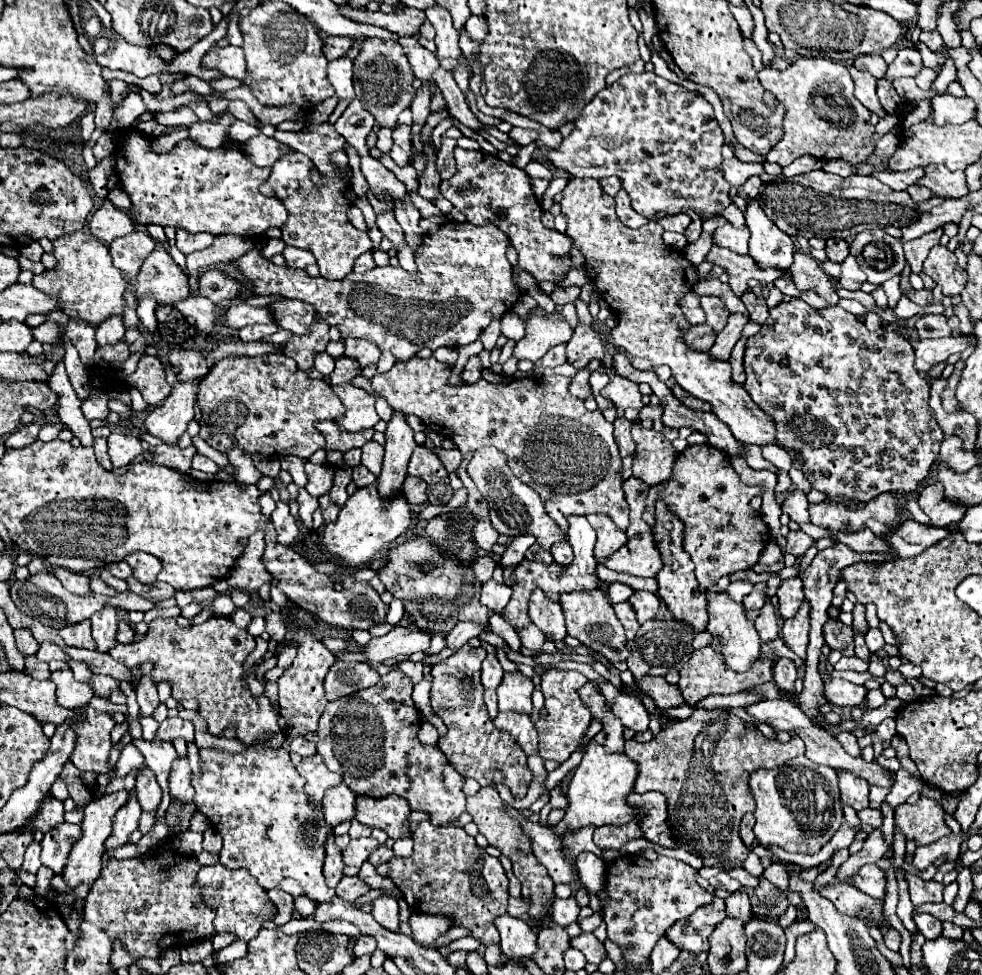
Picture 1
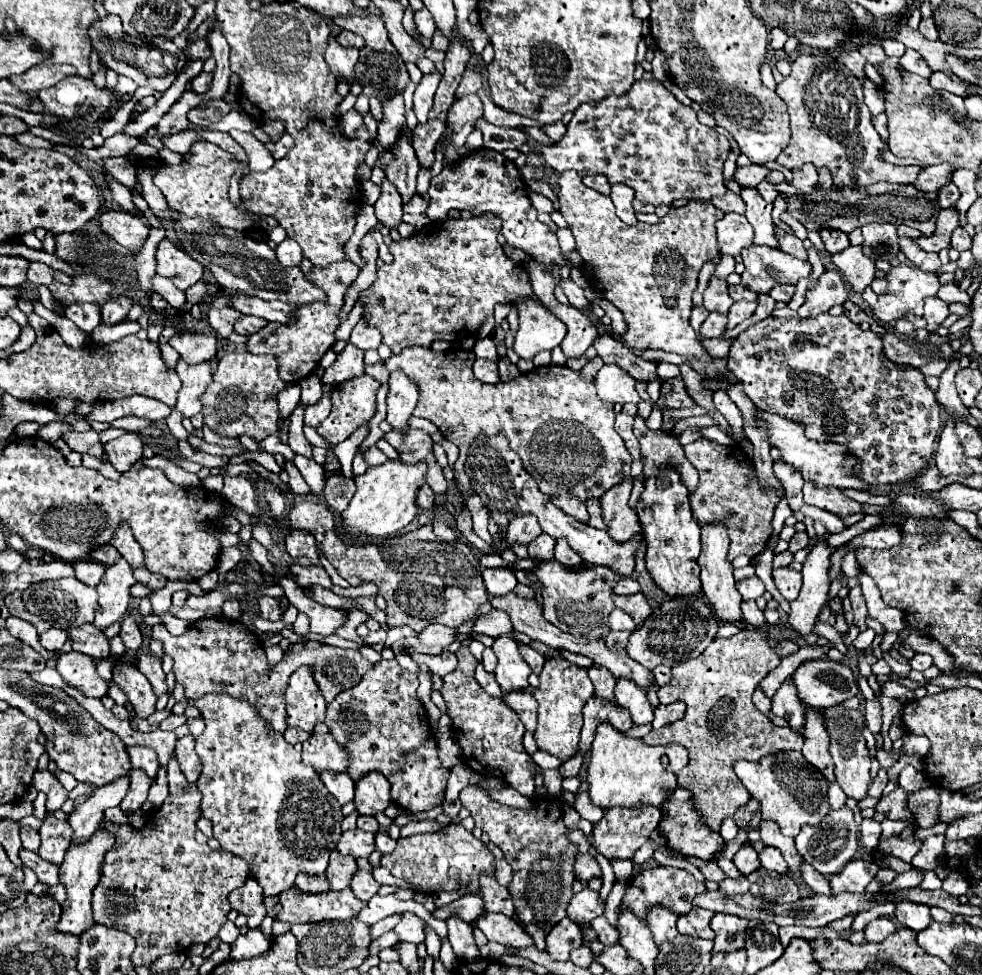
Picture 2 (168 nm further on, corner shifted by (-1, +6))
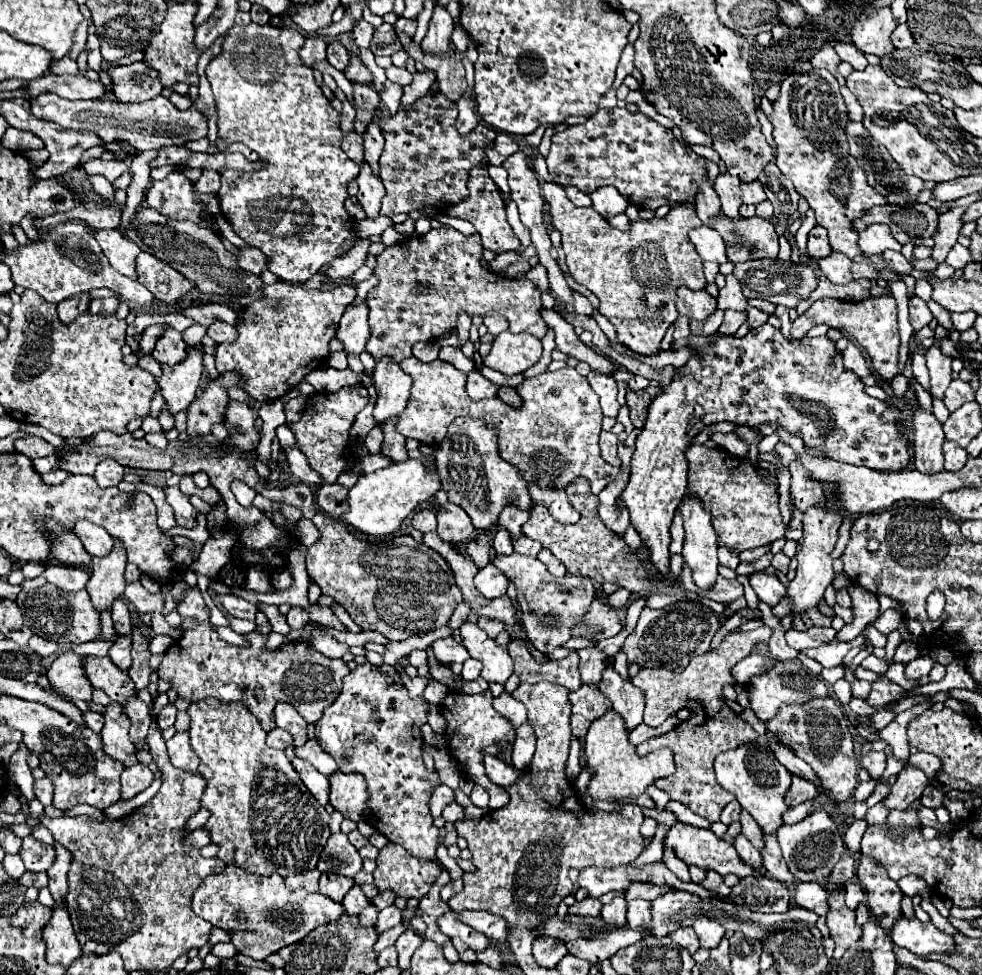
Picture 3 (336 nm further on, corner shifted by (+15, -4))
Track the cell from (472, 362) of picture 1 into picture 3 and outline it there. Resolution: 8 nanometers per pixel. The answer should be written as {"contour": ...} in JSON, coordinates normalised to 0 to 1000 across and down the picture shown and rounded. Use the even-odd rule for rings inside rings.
{"contour":[[[481,379],[481,382],[477,382],[477,388],[475,388],[475,402],[481,410],[491,410],[491,408],[505,406],[507,396],[503,392],[495,390],[489,382]]]}

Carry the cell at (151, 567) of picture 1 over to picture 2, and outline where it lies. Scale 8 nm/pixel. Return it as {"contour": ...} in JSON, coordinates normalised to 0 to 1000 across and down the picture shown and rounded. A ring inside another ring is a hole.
{"contour":[[[130,537],[118,542],[118,548],[114,550],[114,556],[112,558],[122,566],[122,570],[126,570],[132,576],[134,583],[147,581],[145,564],[143,564],[141,556],[134,552],[134,544],[130,544]]]}

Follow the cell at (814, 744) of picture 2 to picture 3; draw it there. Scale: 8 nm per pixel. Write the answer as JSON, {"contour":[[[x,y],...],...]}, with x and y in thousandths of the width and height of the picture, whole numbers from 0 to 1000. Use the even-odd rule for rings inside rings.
{"contour":[[[807,796],[807,806],[802,810],[802,827],[813,827],[825,818],[831,818],[835,814],[835,808],[825,802],[825,800],[819,800],[815,796]]]}

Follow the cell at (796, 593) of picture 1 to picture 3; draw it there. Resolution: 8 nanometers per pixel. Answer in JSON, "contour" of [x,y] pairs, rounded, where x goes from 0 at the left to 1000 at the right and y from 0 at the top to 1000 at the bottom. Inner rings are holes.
{"contour":[[[768,587],[764,591],[764,601],[772,609],[772,613],[782,622],[790,622],[800,607],[798,599],[788,589],[780,589],[780,587]]]}

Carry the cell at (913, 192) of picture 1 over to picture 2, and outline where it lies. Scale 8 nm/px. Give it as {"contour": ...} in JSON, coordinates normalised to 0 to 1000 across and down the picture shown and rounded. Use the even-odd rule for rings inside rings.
{"contour":[[[967,187],[967,191],[961,191],[957,197],[955,197],[955,209],[957,213],[969,213],[978,203],[978,195]]]}

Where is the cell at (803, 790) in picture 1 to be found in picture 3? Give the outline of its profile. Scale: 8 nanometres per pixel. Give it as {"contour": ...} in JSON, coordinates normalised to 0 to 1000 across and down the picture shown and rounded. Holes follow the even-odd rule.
{"contour":[[[774,755],[766,763],[758,763],[749,769],[741,769],[727,779],[727,792],[731,804],[745,812],[754,827],[766,835],[778,855],[790,855],[790,851],[798,845],[796,837],[802,831],[798,814],[804,810],[807,794],[790,779],[788,771],[782,767],[778,755]]]}

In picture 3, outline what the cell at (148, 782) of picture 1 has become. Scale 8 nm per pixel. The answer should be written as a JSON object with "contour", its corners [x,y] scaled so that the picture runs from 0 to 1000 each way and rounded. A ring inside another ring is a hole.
{"contour":[[[110,722],[106,728],[106,747],[104,747],[104,761],[106,771],[116,779],[124,782],[128,788],[141,784],[136,773],[136,763],[130,757],[130,736],[124,732],[120,722]]]}

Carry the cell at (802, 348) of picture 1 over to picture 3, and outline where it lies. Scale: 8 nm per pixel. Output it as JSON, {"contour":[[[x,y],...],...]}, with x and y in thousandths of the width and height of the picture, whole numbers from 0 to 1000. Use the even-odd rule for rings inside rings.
{"contour":[[[782,330],[774,336],[764,338],[760,345],[735,345],[729,351],[709,357],[709,365],[705,365],[686,386],[684,394],[676,398],[676,402],[664,410],[660,416],[660,427],[656,439],[648,449],[648,462],[642,478],[642,494],[637,503],[631,507],[629,517],[640,523],[642,535],[654,552],[654,558],[660,562],[662,576],[670,585],[672,591],[678,591],[682,585],[682,539],[684,525],[692,517],[699,507],[699,484],[701,474],[697,472],[697,464],[703,457],[703,451],[717,439],[719,435],[741,431],[747,435],[776,437],[782,433],[792,433],[802,443],[813,443],[823,459],[835,464],[843,470],[882,478],[888,482],[921,482],[927,474],[927,451],[923,449],[923,441],[914,435],[916,421],[900,410],[888,408],[880,402],[880,392],[868,379],[859,377],[857,361],[853,361],[851,351],[843,345],[819,345],[817,349],[798,347],[794,336],[784,334]]]}

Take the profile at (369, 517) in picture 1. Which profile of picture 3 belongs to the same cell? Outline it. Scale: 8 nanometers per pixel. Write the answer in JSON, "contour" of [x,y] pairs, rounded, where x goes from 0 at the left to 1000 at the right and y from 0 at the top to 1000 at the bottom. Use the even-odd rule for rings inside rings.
{"contour":[[[413,472],[405,476],[397,476],[379,486],[369,486],[365,494],[354,505],[354,523],[348,527],[348,533],[360,539],[365,546],[373,550],[395,550],[407,542],[409,533],[428,521],[432,515],[442,509],[448,501],[448,492],[444,484],[434,486],[434,480],[428,472]]]}

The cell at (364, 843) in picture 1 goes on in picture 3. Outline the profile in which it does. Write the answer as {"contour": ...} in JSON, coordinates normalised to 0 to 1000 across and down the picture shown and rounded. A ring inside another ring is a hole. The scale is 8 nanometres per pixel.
{"contour":[[[344,853],[338,855],[326,876],[324,888],[326,894],[340,894],[340,896],[350,896],[350,898],[360,898],[369,890],[369,880],[365,872],[356,866],[354,857]]]}

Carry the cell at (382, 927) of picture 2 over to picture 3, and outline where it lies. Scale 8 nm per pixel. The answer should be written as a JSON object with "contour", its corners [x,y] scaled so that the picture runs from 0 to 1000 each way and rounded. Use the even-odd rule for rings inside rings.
{"contour":[[[395,929],[395,931],[387,933],[385,946],[383,946],[383,956],[385,956],[385,958],[389,958],[391,954],[405,950],[407,946],[409,946],[409,937],[407,937],[407,933],[403,933],[401,929]]]}

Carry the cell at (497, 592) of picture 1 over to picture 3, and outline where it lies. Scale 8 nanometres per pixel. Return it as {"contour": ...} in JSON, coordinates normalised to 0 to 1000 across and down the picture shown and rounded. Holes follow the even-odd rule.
{"contour":[[[497,578],[495,583],[487,585],[487,589],[483,591],[483,601],[493,613],[501,615],[515,609],[517,593],[503,578]]]}

